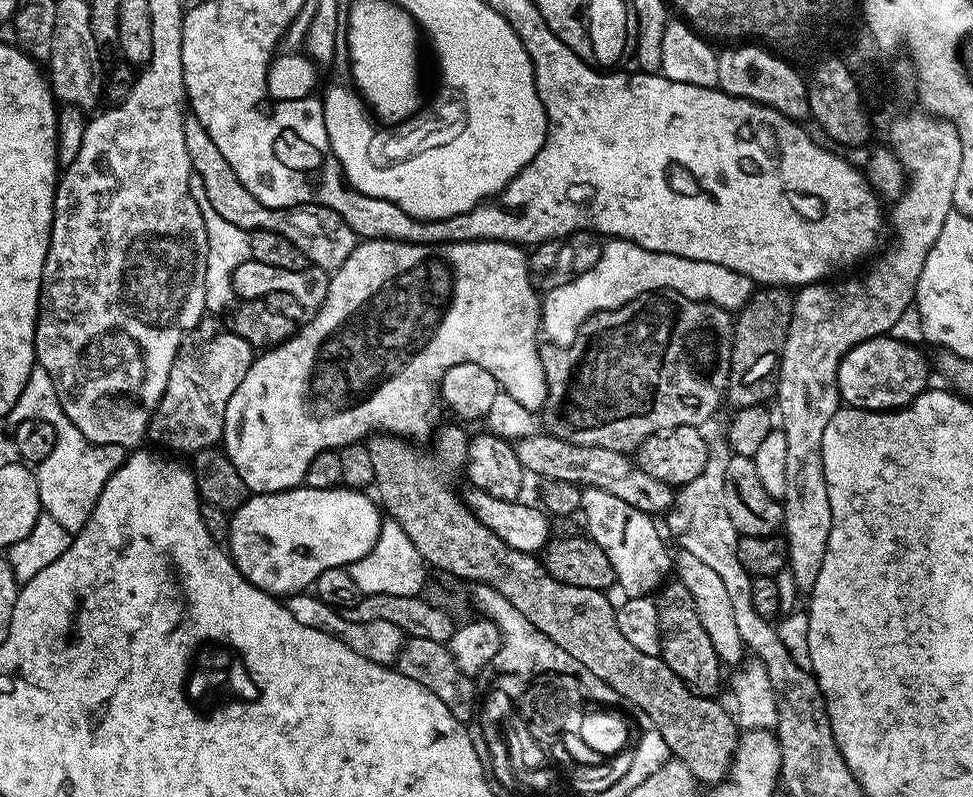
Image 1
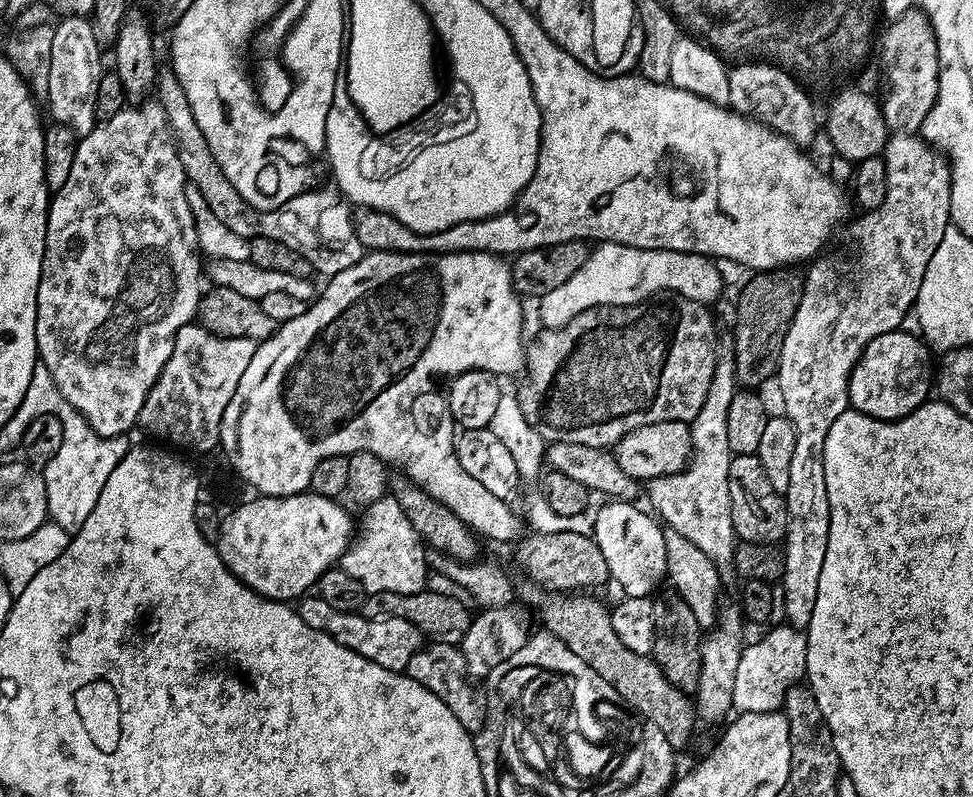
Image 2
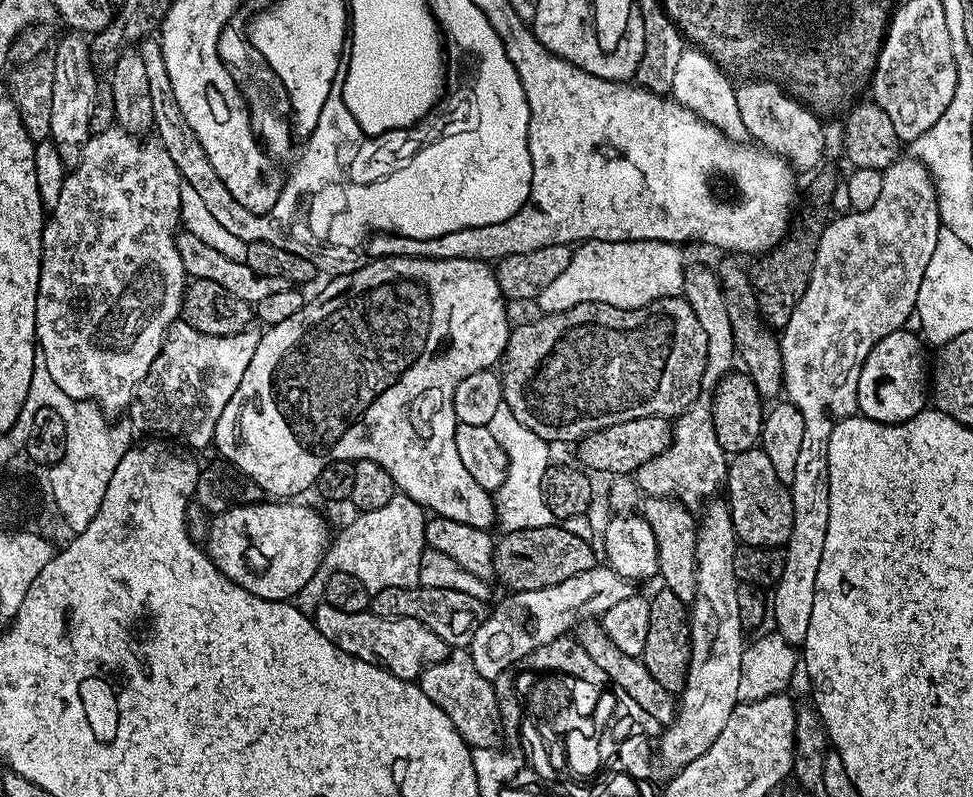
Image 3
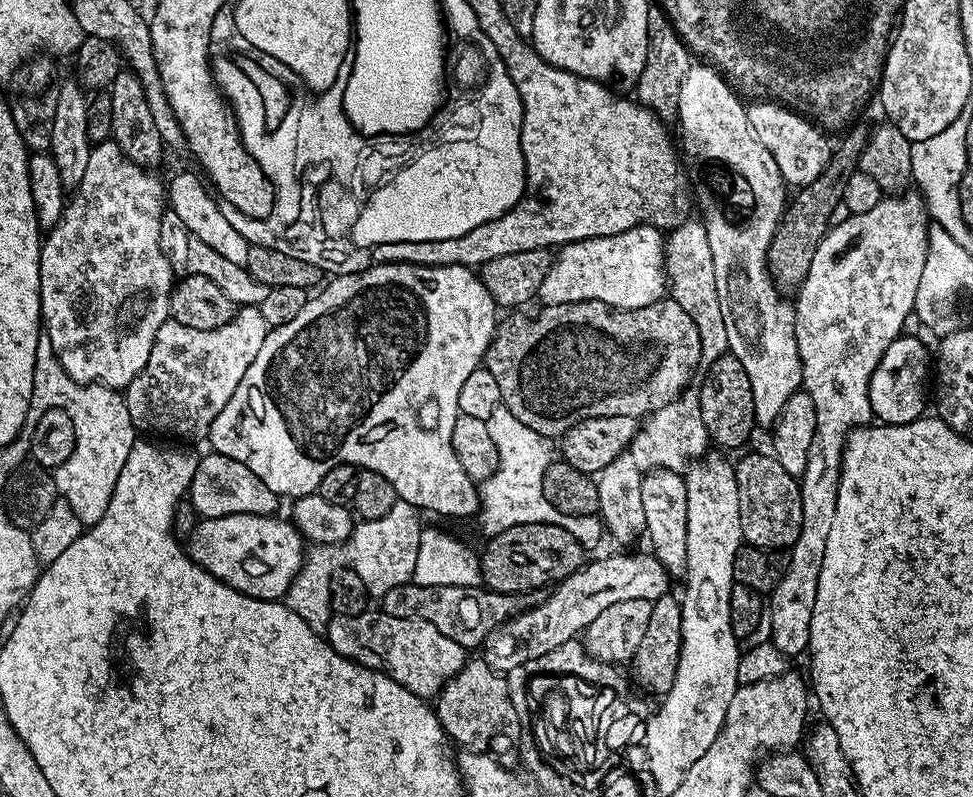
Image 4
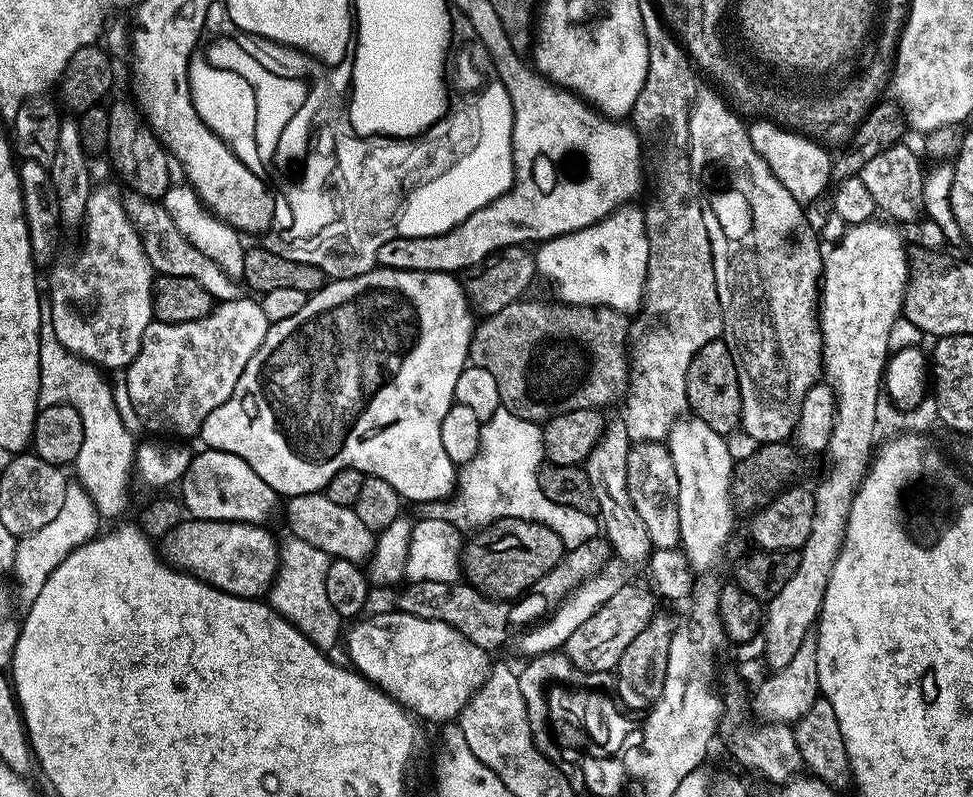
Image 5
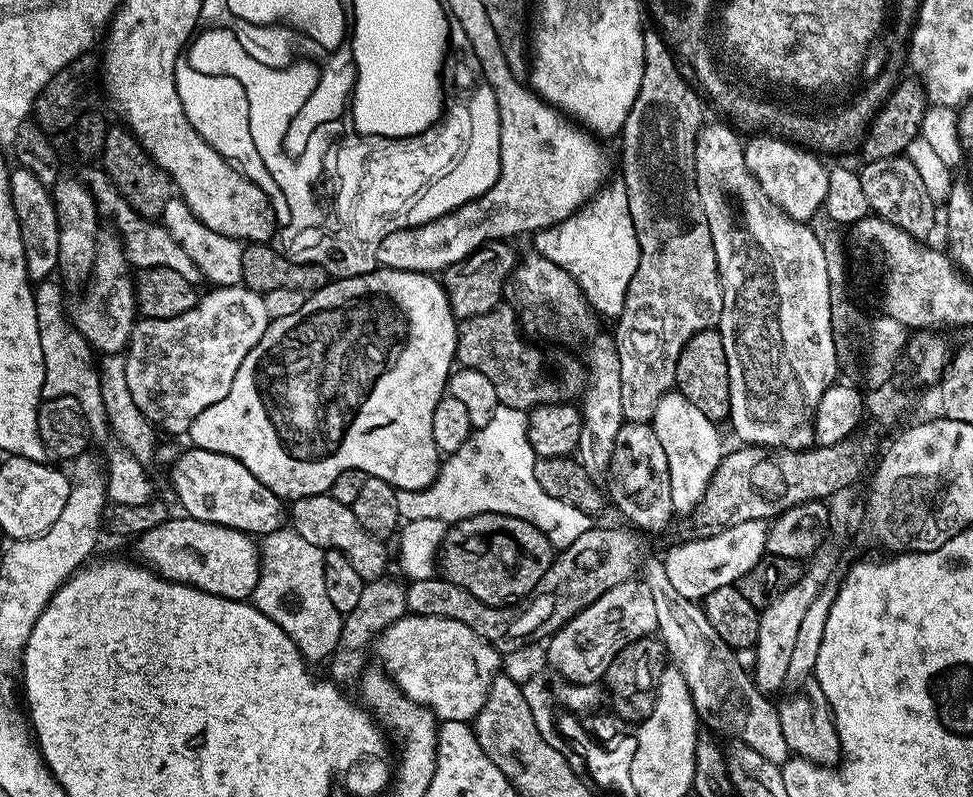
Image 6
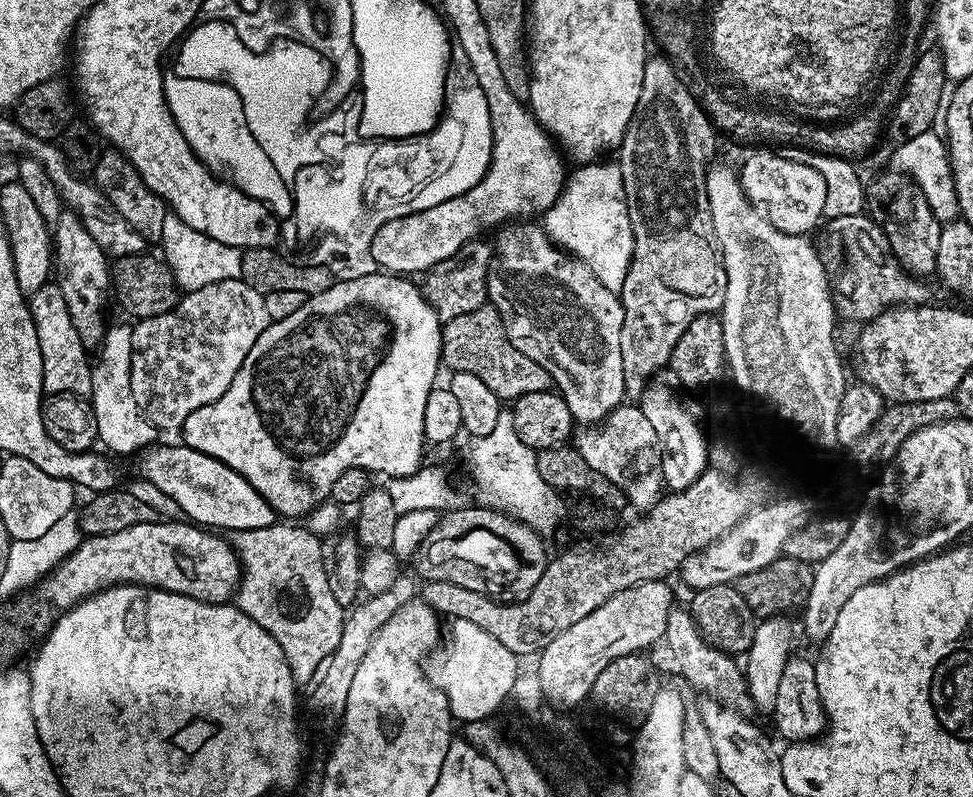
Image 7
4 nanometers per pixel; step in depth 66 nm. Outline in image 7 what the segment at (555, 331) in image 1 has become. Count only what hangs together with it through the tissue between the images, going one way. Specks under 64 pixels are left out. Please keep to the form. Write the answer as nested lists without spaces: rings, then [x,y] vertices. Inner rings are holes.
[[[588,162],[564,181],[564,189],[554,206],[543,213],[545,235],[557,248],[576,257],[606,286],[619,293],[626,282],[626,270],[634,254],[634,230],[630,230],[630,214],[626,206],[626,190],[622,186],[619,163]]]

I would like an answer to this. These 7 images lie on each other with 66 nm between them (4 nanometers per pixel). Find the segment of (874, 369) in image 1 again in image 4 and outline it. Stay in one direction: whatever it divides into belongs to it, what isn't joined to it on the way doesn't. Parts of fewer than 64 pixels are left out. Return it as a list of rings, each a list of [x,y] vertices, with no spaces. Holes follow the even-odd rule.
[[[901,334],[897,340],[890,342],[888,349],[882,354],[874,374],[870,378],[870,406],[873,417],[881,424],[909,424],[925,415],[924,387],[930,384],[930,352],[916,336]]]

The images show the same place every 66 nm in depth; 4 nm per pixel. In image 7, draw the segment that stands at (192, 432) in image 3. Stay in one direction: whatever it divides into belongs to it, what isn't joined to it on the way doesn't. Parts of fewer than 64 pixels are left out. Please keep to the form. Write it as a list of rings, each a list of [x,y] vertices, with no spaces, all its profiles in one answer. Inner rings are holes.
[[[241,279],[214,282],[210,286],[202,286],[202,290],[185,291],[179,302],[166,310],[166,314],[139,321],[132,328],[132,357],[127,363],[130,366],[130,390],[140,413],[157,430],[183,429],[186,418],[190,418],[194,410],[213,404],[226,394],[230,382],[234,382],[234,374],[238,374],[242,362],[246,362],[250,346],[258,342],[269,323],[264,296]]]

